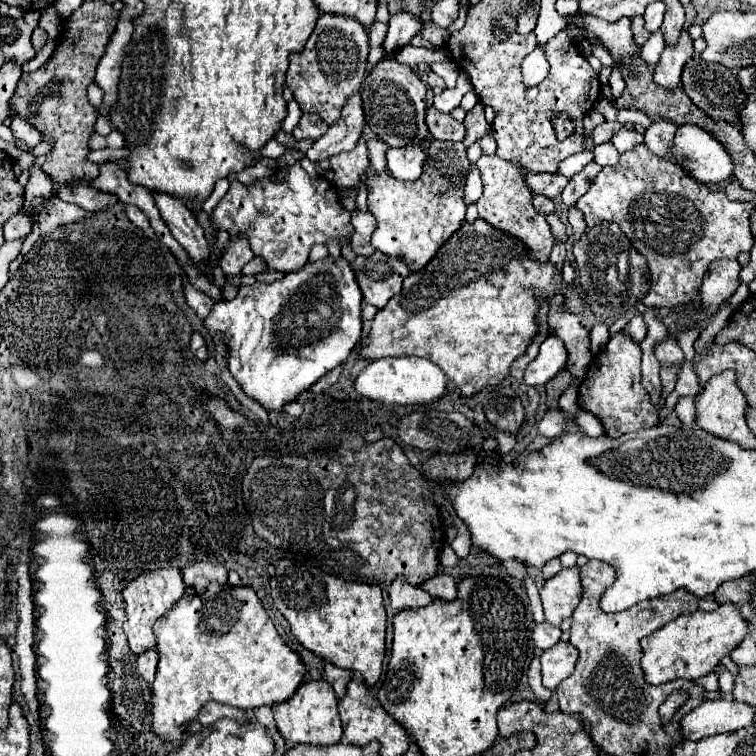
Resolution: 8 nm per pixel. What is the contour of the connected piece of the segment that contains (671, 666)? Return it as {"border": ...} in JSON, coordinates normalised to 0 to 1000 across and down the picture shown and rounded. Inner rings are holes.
{"border":[[[952,799],[942,810],[923,807],[918,812],[905,812],[878,825],[878,831],[849,844],[852,868],[847,873],[847,881],[852,884],[854,899],[860,905],[878,905],[892,897],[921,899],[944,889],[955,870],[963,868],[984,847],[987,839],[989,825],[971,799]]]}

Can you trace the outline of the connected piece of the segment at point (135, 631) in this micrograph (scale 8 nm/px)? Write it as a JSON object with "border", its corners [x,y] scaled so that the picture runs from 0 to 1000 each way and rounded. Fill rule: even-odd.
{"border":[[[212,751],[193,757],[183,765],[177,765],[164,780],[164,796],[167,796],[167,823],[164,823],[164,836],[169,841],[169,854],[177,865],[188,865],[196,857],[206,854],[206,844],[201,839],[201,825],[222,810],[243,786],[246,786],[246,772],[241,770],[241,759],[235,751]]]}

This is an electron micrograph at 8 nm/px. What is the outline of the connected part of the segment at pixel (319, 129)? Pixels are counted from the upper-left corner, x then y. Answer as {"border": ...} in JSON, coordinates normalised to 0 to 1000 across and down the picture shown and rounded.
{"border":[[[402,151],[402,153],[397,156],[397,161],[394,161],[394,167],[389,169],[386,180],[389,180],[394,188],[397,188],[397,185],[405,185],[405,183],[421,185],[423,180],[429,180],[431,172],[434,172],[434,167],[423,159],[423,153],[418,153],[418,151]]]}

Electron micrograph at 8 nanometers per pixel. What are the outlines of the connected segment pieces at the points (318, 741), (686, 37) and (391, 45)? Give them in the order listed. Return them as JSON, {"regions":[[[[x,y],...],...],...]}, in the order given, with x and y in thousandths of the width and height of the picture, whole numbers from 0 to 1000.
{"regions":[[[[423,897],[423,899],[402,902],[397,905],[397,910],[384,926],[360,937],[368,968],[373,971],[373,976],[386,979],[392,984],[413,984],[413,987],[444,984],[452,976],[452,960],[450,960],[444,931],[447,931],[447,923],[431,899]]],[[[902,40],[894,58],[881,58],[870,85],[865,87],[865,106],[878,116],[894,116],[899,111],[902,87],[918,74],[918,61],[910,40]]],[[[542,16],[516,19],[513,45],[511,45],[511,53],[508,53],[511,71],[519,71],[526,63],[537,61],[542,56],[542,50],[553,45],[556,37],[558,37],[558,26],[548,19],[542,19]]]]}

